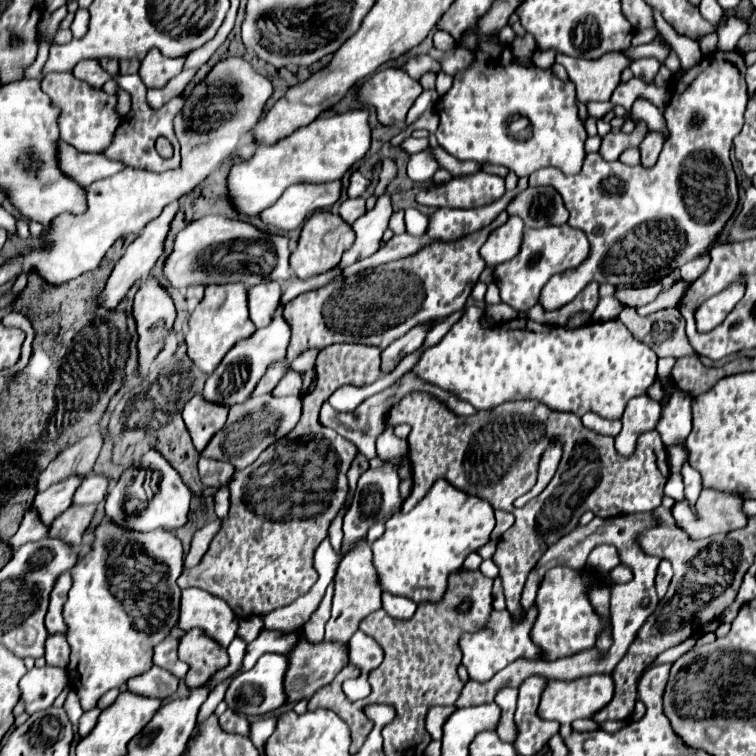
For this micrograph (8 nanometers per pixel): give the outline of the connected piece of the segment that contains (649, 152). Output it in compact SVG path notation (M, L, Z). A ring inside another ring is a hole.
M648 132L646 134L646 138L642 140L642 144L640 144L640 152L642 152L642 166L644 168L650 168L650 166L654 166L656 164L656 160L658 160L658 156L660 156L660 150L662 150L662 146L664 146L664 138L660 136L660 134L652 134L652 132Z

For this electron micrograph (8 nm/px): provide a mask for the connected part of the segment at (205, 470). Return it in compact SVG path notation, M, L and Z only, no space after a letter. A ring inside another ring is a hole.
M200 458L200 480L204 486L212 486L212 488L222 488L232 480L234 468L228 462L220 462L220 460L210 460L210 458Z

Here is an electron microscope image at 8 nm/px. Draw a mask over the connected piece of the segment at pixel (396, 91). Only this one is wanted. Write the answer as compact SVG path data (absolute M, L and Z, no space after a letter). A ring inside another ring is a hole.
M400 68L376 72L358 92L362 104L374 106L382 126L394 126L406 120L408 110L422 94L422 88Z

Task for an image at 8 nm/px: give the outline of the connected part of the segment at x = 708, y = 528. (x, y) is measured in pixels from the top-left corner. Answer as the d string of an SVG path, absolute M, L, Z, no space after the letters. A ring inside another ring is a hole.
M702 490L694 506L686 500L672 508L676 522L692 538L728 534L740 528L740 498Z

